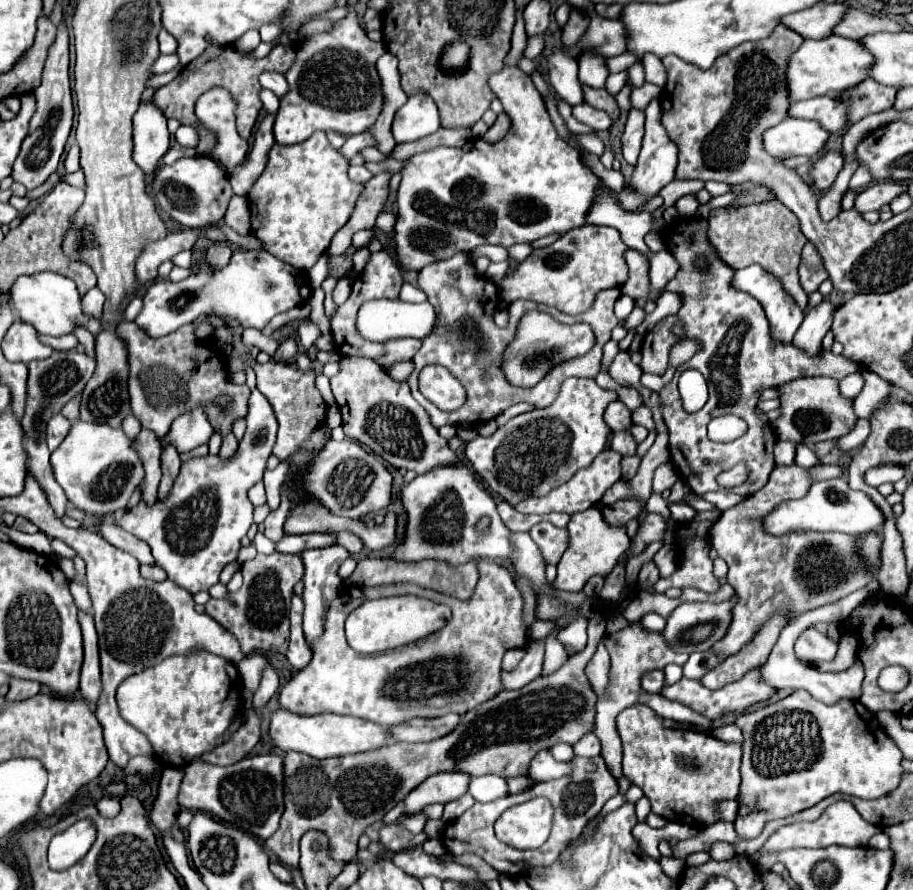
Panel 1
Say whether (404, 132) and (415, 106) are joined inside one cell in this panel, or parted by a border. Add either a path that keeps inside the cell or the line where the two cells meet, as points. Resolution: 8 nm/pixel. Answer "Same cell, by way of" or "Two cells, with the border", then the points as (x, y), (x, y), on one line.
Same cell, by way of (410, 119)

